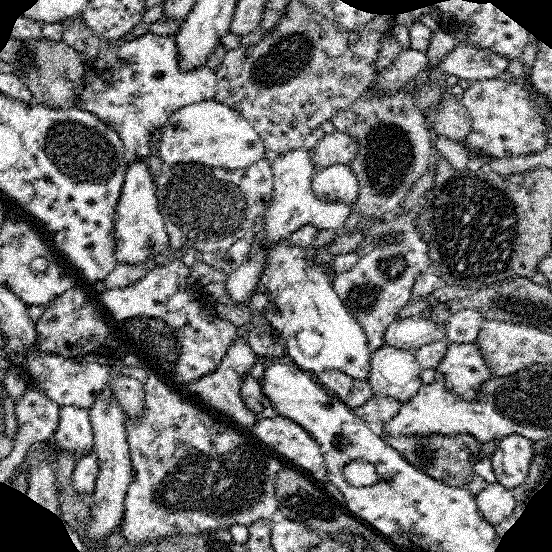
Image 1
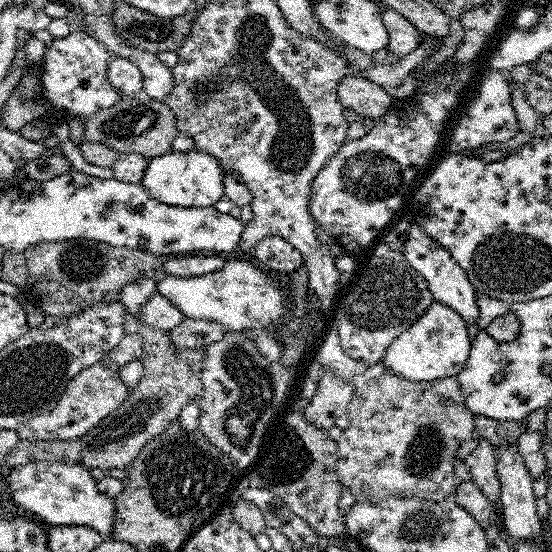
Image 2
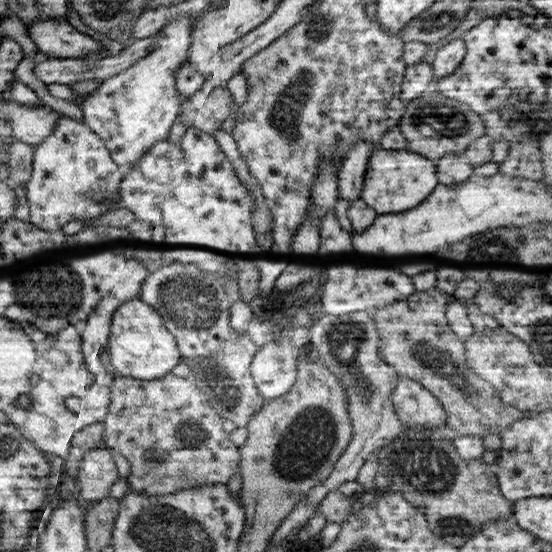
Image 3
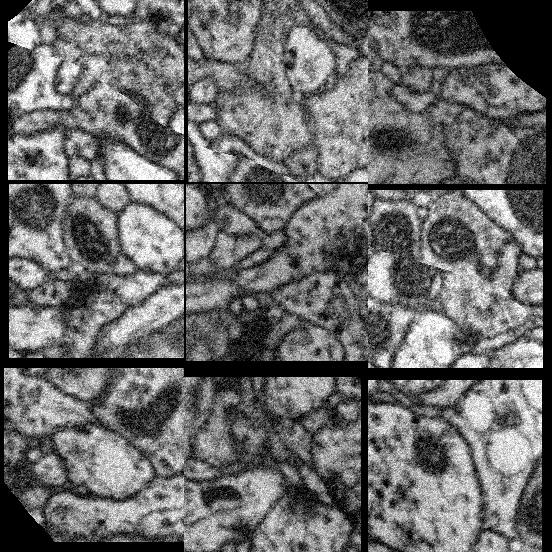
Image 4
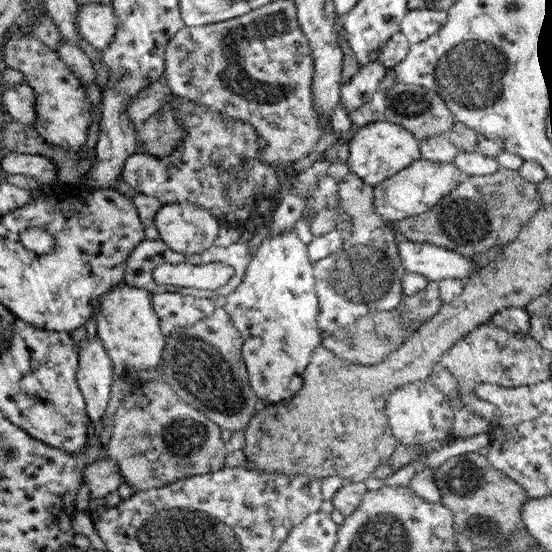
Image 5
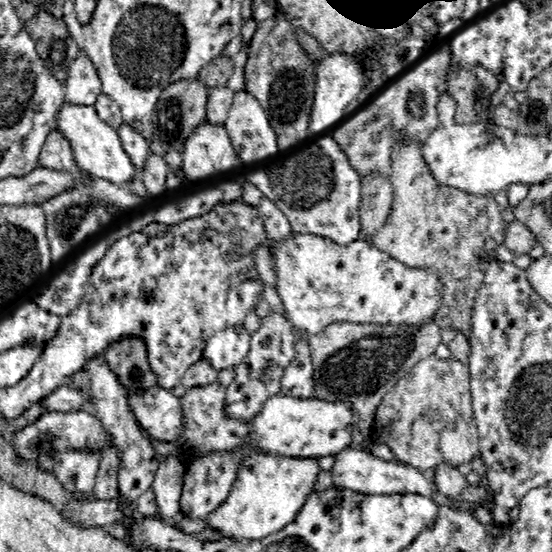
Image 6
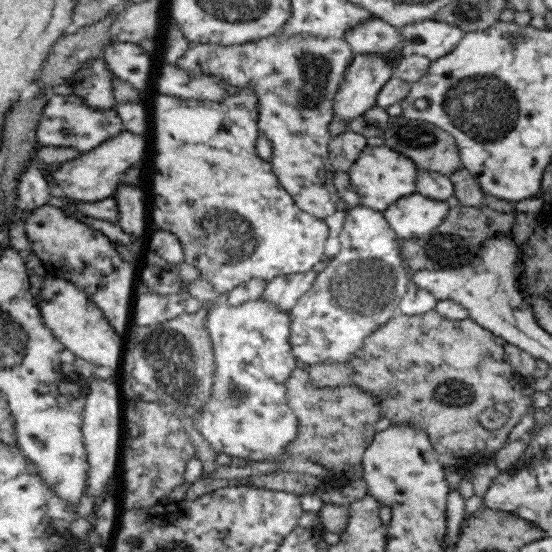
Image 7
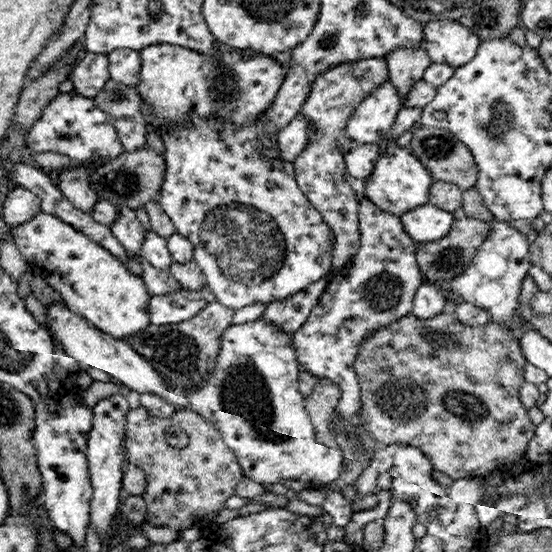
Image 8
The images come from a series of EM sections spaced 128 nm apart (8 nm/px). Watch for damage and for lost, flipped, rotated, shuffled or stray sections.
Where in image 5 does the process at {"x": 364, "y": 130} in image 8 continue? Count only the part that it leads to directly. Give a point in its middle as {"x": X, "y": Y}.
{"x": 379, "y": 16}

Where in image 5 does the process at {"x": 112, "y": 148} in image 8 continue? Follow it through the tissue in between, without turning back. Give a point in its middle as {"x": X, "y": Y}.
{"x": 20, "y": 101}

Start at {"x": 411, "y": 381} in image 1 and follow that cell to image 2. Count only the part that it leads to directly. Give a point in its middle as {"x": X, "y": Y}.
{"x": 159, "y": 313}

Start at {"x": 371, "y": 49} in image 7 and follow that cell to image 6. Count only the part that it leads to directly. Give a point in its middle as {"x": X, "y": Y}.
{"x": 56, "y": 154}

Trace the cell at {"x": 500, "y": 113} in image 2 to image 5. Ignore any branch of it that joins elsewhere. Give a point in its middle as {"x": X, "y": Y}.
{"x": 63, "y": 110}

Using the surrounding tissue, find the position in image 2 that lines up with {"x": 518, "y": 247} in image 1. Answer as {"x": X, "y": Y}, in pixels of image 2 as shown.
{"x": 143, "y": 481}

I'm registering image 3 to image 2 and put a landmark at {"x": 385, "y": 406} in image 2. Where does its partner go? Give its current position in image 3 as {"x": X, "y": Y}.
{"x": 190, "y": 412}

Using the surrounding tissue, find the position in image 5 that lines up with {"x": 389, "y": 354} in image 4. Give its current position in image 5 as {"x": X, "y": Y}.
{"x": 154, "y": 308}

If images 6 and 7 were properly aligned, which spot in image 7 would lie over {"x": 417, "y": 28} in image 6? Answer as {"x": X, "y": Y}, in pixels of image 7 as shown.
{"x": 547, "y": 364}

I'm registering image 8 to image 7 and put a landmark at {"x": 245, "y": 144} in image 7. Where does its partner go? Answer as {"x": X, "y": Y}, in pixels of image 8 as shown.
{"x": 270, "y": 150}

